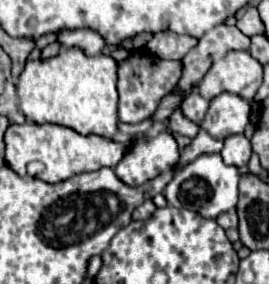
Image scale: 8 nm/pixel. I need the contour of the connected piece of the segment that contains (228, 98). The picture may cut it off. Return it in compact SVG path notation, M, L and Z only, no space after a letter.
M223 92L209 102L209 112L201 122L201 128L217 140L241 134L249 124L249 102L237 94Z

